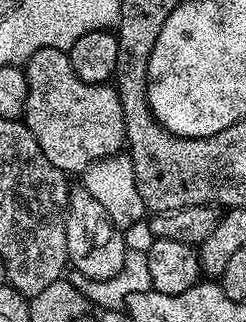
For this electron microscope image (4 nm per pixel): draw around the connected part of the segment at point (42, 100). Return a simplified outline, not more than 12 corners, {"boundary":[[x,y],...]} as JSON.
{"boundary":[[67,51],[23,69],[23,123],[59,172],[125,147],[111,83],[82,82]]}

